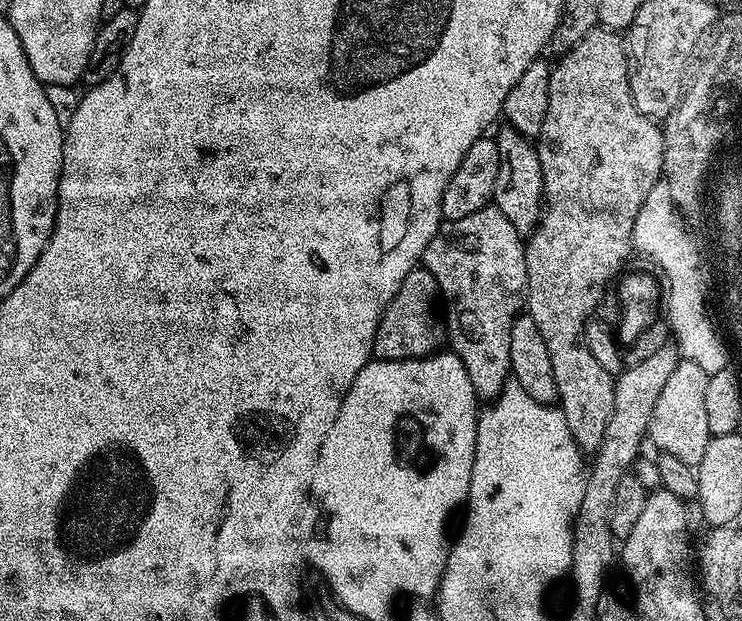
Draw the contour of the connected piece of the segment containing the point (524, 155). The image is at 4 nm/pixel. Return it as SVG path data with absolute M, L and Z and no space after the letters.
M507 126L501 128L501 132L494 136L498 146L498 178L494 178L492 204L510 218L521 234L531 234L546 207L542 166L538 162L535 143L529 137Z

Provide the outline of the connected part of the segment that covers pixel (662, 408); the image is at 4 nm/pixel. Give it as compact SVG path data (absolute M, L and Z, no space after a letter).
M681 359L674 374L662 386L658 402L654 402L654 414L650 418L648 436L654 438L667 454L674 454L682 463L695 466L699 464L709 442L706 426L706 382L709 374L692 361Z

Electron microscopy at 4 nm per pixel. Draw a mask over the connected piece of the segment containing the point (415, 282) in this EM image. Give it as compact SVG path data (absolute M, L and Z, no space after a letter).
M418 266L406 274L402 286L398 286L398 294L394 294L390 306L386 306L374 334L372 355L378 360L419 360L421 356L433 355L445 340L446 328L438 311L434 274Z

